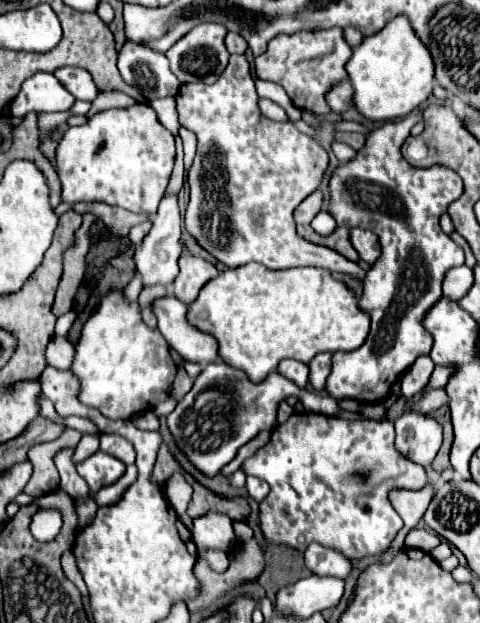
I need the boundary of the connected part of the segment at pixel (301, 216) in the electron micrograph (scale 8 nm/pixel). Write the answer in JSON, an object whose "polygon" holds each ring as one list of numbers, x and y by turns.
{"polygon":[[314,191,310,197,306,197,294,211,296,223,310,223,312,217,316,217,316,213,322,209,322,201,324,201,322,191]]}

